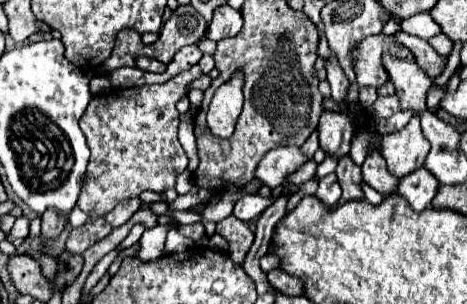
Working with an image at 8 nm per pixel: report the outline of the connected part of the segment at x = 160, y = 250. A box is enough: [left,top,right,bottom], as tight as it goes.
[137,224,175,260]

